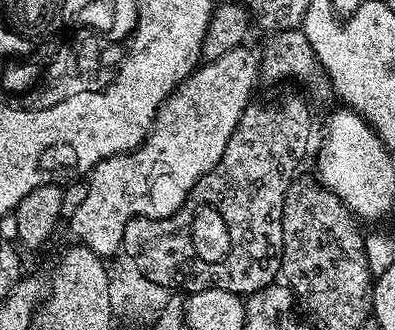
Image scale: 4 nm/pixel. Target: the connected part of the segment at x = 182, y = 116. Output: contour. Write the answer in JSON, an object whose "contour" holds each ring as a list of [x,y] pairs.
{"contour":[[[249,47],[233,49],[228,55],[220,55],[220,59],[199,64],[190,76],[171,93],[168,100],[158,109],[150,132],[141,145],[128,153],[117,153],[114,157],[106,157],[94,166],[88,178],[88,195],[76,213],[68,217],[68,223],[79,229],[79,242],[86,243],[90,237],[90,225],[102,233],[110,233],[128,224],[133,217],[170,217],[177,209],[187,204],[191,193],[199,188],[206,173],[212,172],[214,165],[224,153],[229,136],[240,123],[242,113],[251,104],[254,84],[260,81],[260,57]]]}

